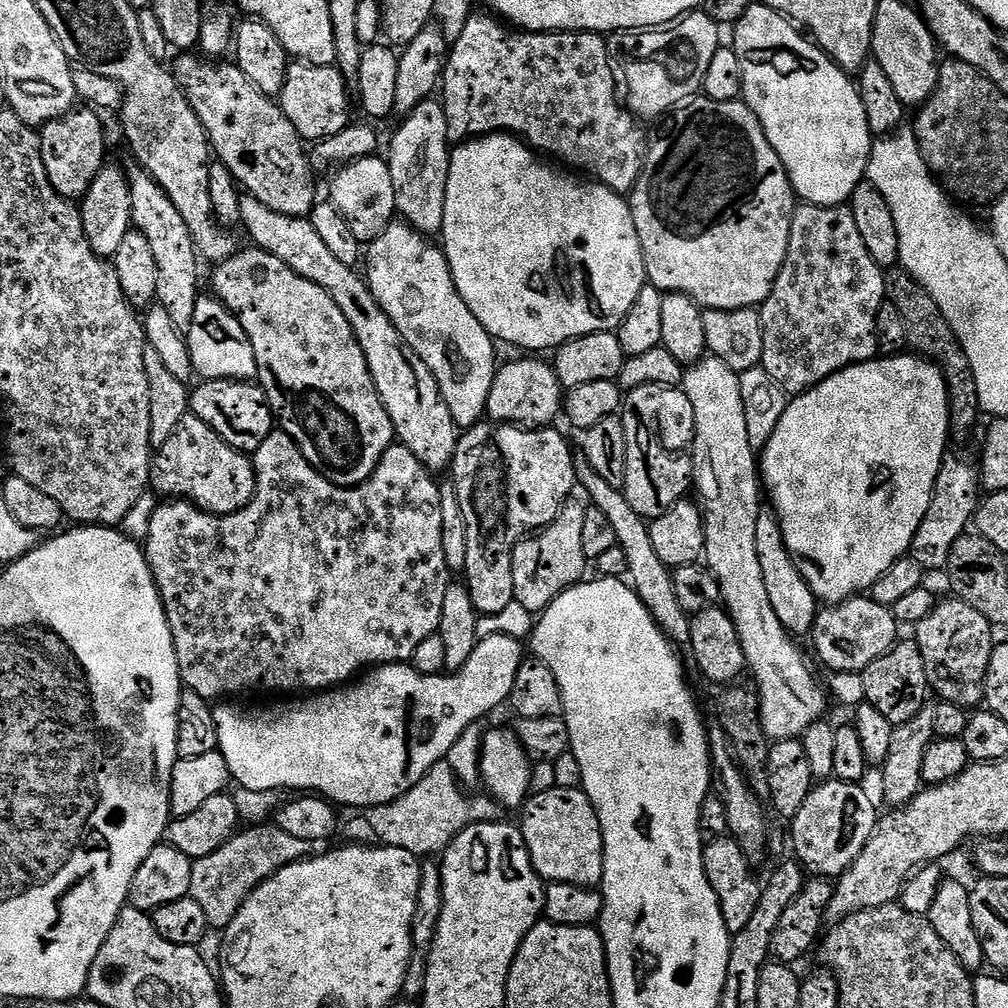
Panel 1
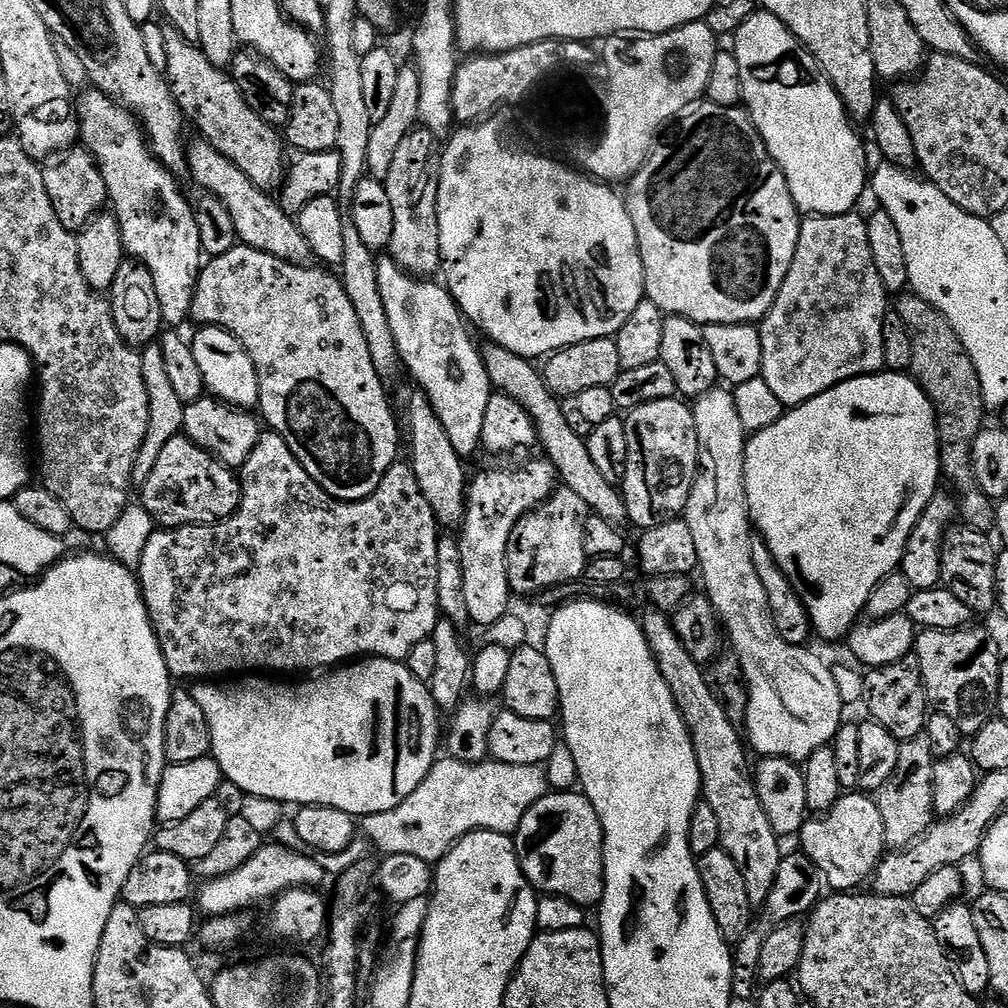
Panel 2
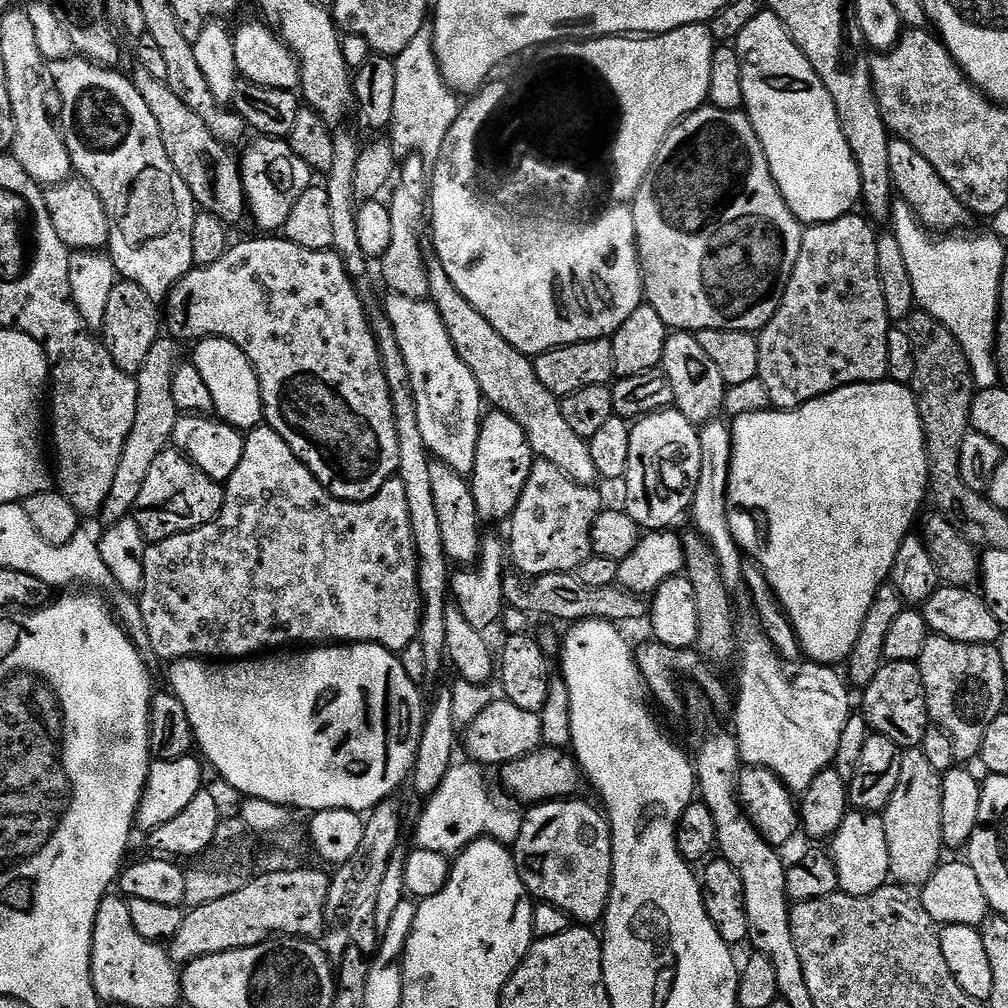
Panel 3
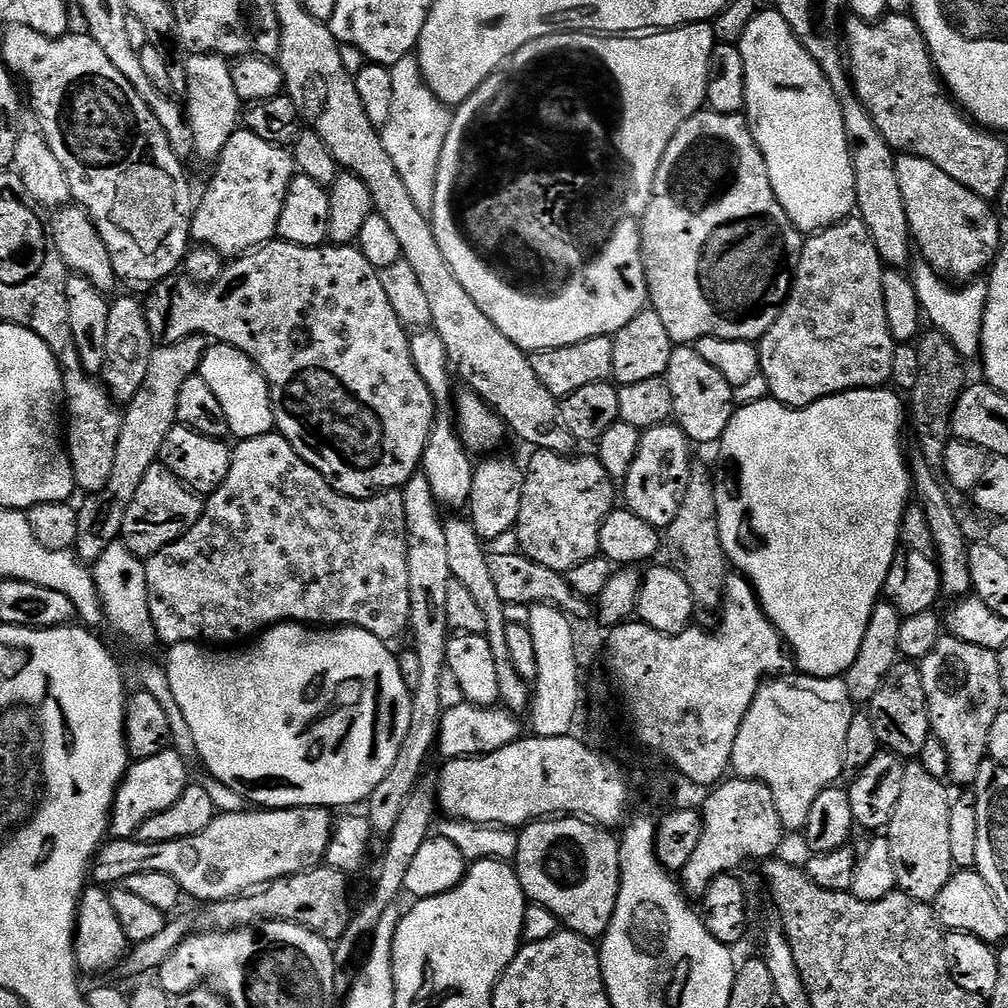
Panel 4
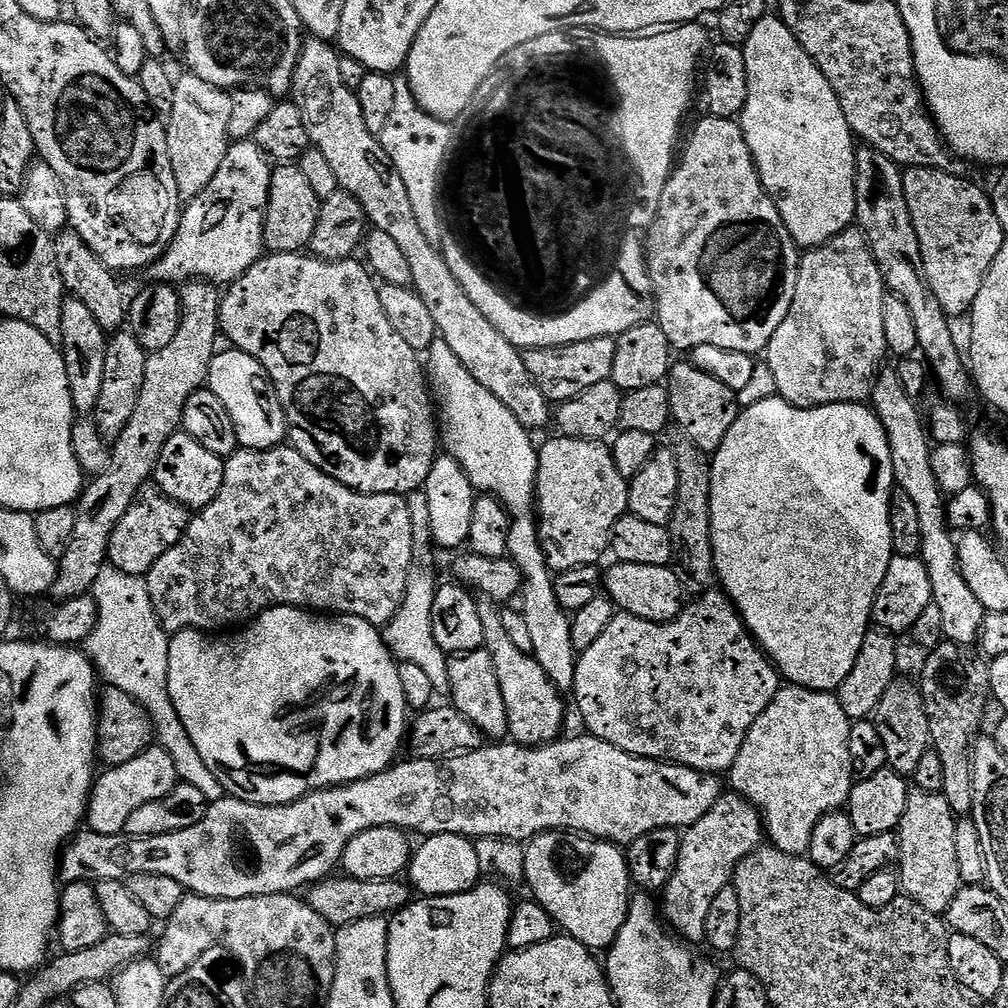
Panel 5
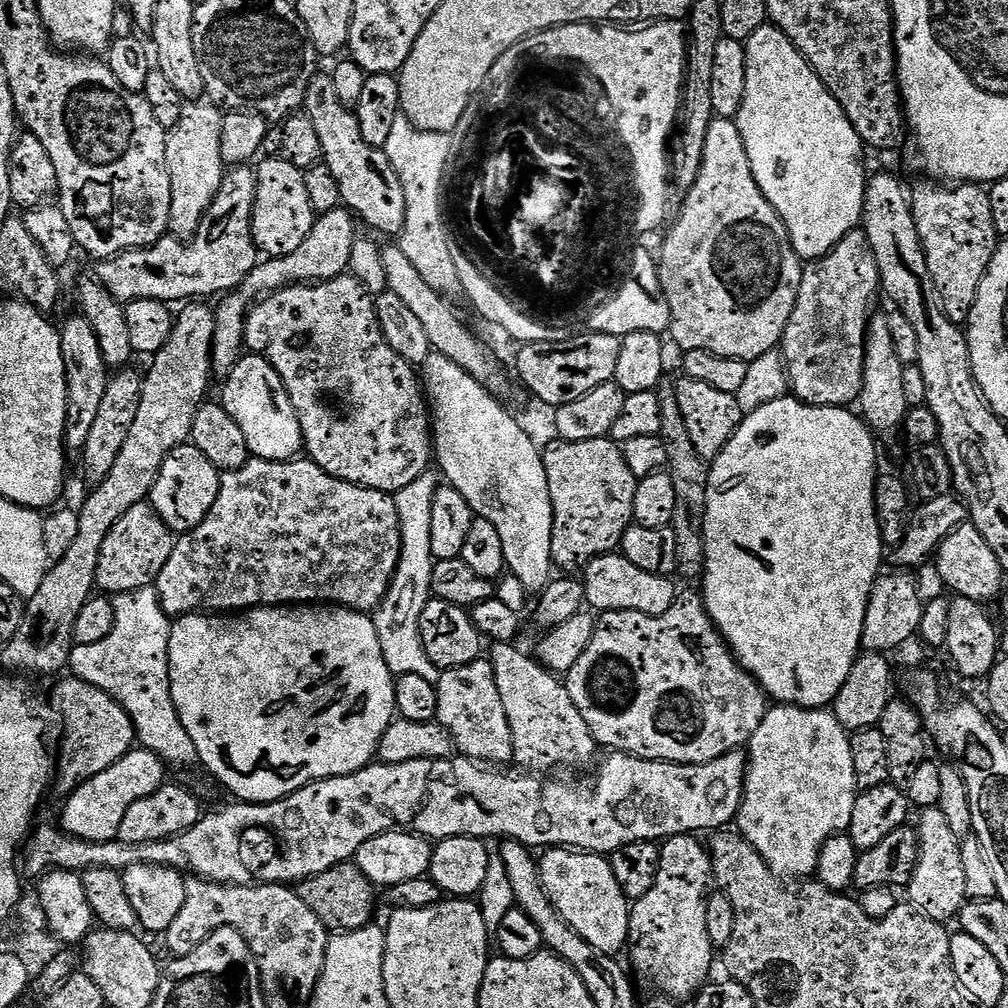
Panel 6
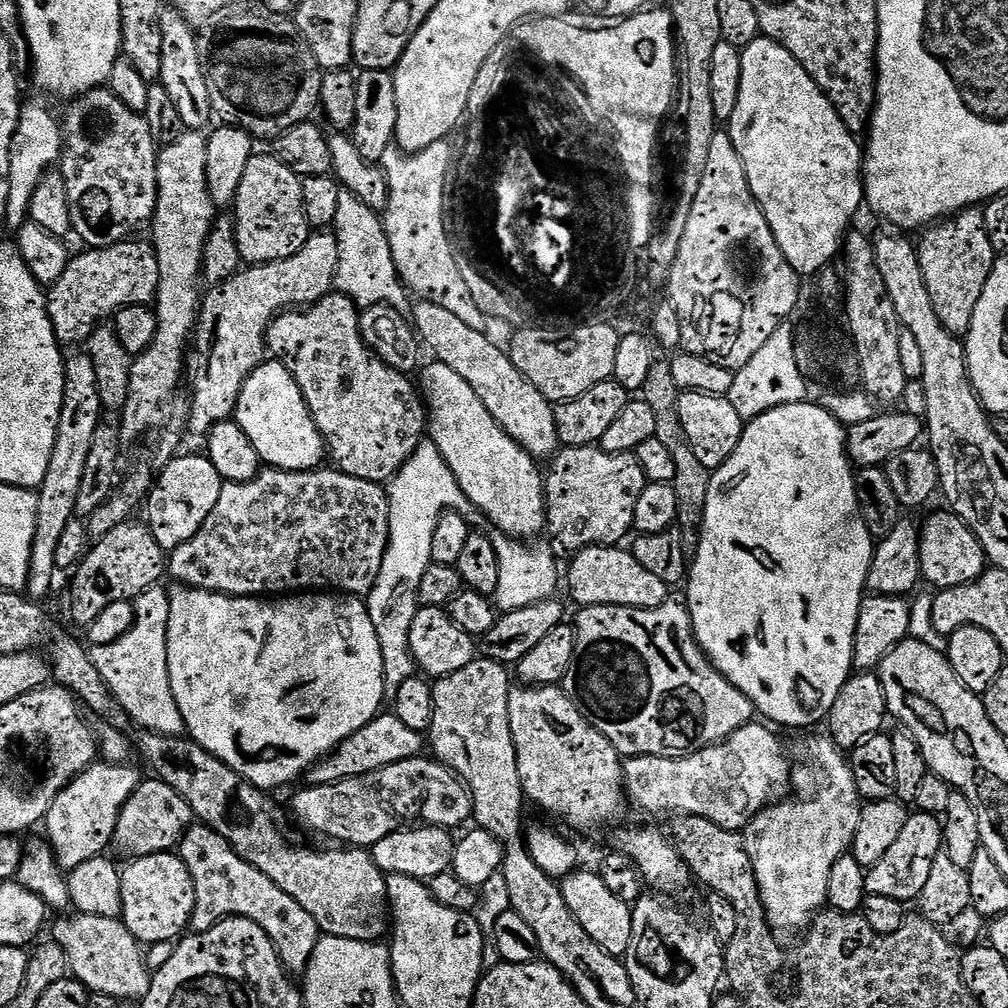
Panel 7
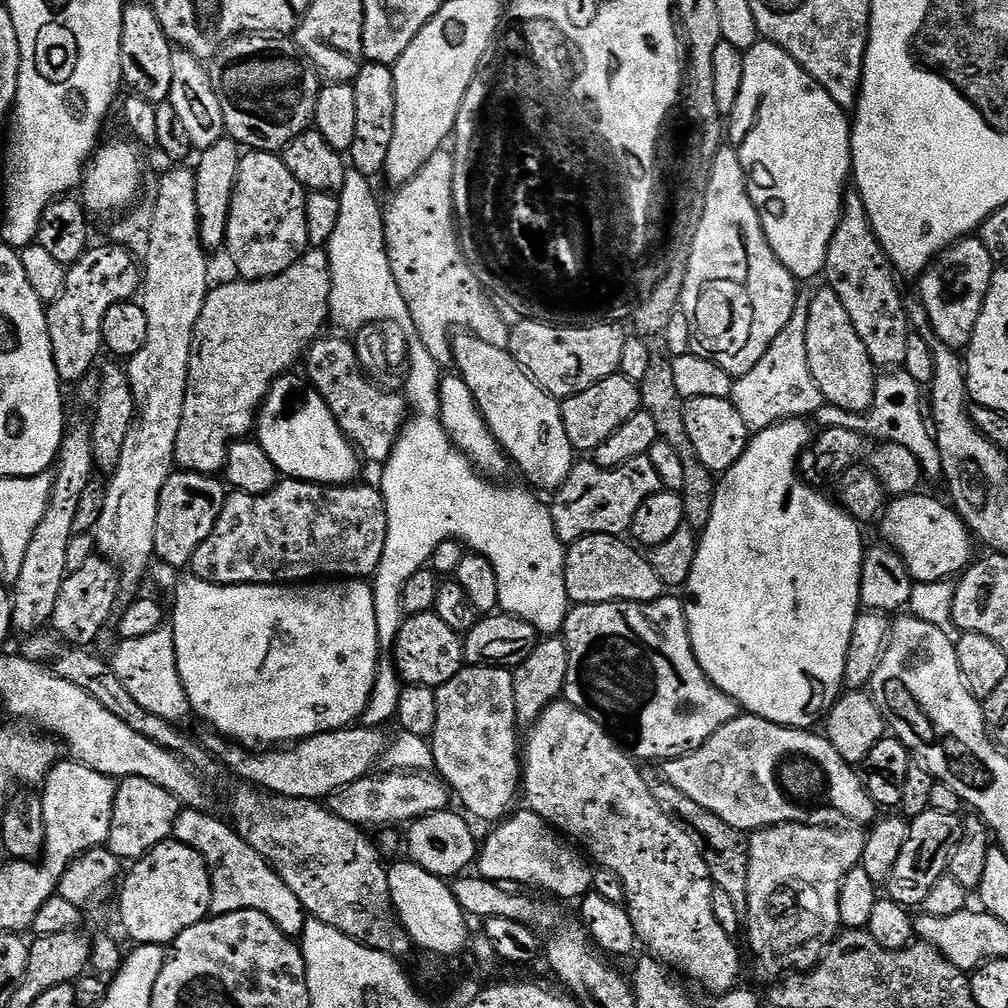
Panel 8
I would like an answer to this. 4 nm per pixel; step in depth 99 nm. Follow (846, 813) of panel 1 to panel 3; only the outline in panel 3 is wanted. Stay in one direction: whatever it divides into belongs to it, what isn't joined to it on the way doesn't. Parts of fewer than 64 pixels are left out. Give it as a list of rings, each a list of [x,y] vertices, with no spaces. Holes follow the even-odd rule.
[[[849,811],[842,826],[830,841],[830,855],[836,863],[839,891],[848,896],[869,896],[889,883],[890,846],[886,846],[883,815],[874,812]]]

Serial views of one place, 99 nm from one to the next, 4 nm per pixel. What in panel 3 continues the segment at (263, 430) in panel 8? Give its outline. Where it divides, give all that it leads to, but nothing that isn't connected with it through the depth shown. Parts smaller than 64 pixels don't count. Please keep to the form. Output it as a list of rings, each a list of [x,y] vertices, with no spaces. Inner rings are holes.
[[[210,336],[195,345],[196,353],[190,356],[198,374],[206,381],[206,386],[214,398],[214,412],[219,419],[241,430],[251,430],[264,420],[264,403],[260,393],[260,383],[252,363],[242,354],[234,342]]]

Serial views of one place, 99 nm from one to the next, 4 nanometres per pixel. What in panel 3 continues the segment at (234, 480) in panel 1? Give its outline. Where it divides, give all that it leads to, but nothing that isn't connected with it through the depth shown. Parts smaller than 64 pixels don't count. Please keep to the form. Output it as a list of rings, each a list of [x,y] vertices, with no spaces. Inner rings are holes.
[[[170,446],[154,458],[146,483],[142,485],[142,494],[138,494],[138,502],[134,509],[134,519],[142,530],[145,541],[155,542],[201,528],[215,520],[224,505],[225,485],[219,480],[212,480],[190,458]]]

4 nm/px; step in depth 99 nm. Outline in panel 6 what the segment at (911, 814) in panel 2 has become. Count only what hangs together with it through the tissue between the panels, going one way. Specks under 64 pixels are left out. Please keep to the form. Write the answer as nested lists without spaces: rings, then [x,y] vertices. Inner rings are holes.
[[[937,806],[925,808],[919,813],[920,853],[916,869],[906,885],[907,899],[913,908],[926,914],[931,920],[955,921],[965,904],[969,903],[966,890],[966,866],[962,866],[961,837],[950,830],[946,814]]]

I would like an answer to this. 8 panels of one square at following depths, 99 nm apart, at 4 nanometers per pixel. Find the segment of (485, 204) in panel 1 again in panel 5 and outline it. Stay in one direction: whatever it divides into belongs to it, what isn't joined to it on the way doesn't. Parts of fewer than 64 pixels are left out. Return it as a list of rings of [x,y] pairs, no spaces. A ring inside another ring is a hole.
[[[636,234],[625,236],[621,246],[620,254],[615,258],[616,276],[611,276],[611,283],[604,285],[604,288],[596,292],[588,303],[581,304],[569,316],[559,320],[537,320],[532,316],[525,316],[525,311],[514,306],[486,280],[478,274],[470,262],[466,260],[460,243],[457,239],[445,239],[442,244],[444,261],[454,270],[454,278],[462,282],[462,290],[470,294],[470,302],[498,326],[498,330],[515,348],[527,350],[530,348],[549,348],[550,346],[562,346],[570,342],[586,342],[590,338],[602,338],[603,336],[617,337],[630,326],[638,326],[649,319],[654,308],[652,299],[652,283],[648,277],[648,265],[646,263],[646,248],[641,237]]]

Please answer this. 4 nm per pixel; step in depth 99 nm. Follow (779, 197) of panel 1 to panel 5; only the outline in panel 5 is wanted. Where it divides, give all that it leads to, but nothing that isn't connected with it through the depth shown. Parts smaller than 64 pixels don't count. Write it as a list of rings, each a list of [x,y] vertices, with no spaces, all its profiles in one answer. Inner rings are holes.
[[[705,115],[692,128],[688,141],[683,141],[682,151],[678,156],[678,163],[673,167],[672,175],[668,177],[666,186],[662,190],[660,205],[656,211],[652,225],[646,232],[646,263],[648,265],[648,277],[652,283],[652,299],[654,301],[654,320],[659,324],[662,334],[670,341],[673,349],[684,351],[684,354],[691,353],[694,346],[718,346],[722,350],[742,350],[742,354],[760,354],[770,338],[774,338],[774,330],[782,326],[782,318],[790,310],[790,302],[794,302],[794,294],[791,290],[784,292],[772,292],[779,282],[780,276],[795,273],[800,267],[800,256],[798,246],[792,240],[790,230],[782,222],[778,214],[778,206],[772,201],[764,183],[760,181],[760,175],[756,169],[754,158],[750,154],[750,146],[746,146],[744,131],[740,129],[736,120],[727,120],[717,116]],[[691,362],[673,363],[668,370],[666,387],[670,394],[670,410],[674,424],[684,431],[683,439],[689,444],[698,446],[698,450],[714,454],[726,442],[726,434],[730,434],[730,426],[734,426],[736,417],[742,409],[736,400],[736,393],[731,392],[718,378],[710,378],[710,374],[702,374]]]

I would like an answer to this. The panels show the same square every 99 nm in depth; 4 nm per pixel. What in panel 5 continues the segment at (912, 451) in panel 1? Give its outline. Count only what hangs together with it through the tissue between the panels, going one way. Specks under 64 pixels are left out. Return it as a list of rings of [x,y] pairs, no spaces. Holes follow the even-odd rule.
[[[779,398],[763,400],[741,411],[734,426],[730,426],[730,434],[726,434],[726,442],[722,442],[711,462],[712,557],[723,591],[732,599],[744,625],[764,649],[765,656],[775,664],[777,672],[789,685],[815,692],[835,693],[842,682],[846,682],[846,674],[850,674],[854,661],[858,659],[858,650],[862,650],[862,642],[872,624],[872,607],[878,586],[882,586],[882,578],[886,578],[886,570],[894,555],[890,534],[890,498],[896,479],[890,462],[890,442],[882,422],[867,403],[795,408]]]

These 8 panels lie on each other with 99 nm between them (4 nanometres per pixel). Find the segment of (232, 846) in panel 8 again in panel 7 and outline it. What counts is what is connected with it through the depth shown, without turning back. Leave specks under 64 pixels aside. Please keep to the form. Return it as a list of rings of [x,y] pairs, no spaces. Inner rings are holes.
[[[196,822],[191,828],[186,829],[184,837],[180,839],[178,845],[178,855],[184,859],[194,878],[196,901],[190,925],[193,933],[210,930],[219,920],[224,920],[227,916],[250,918],[254,922],[258,922],[258,926],[262,926],[262,930],[266,930],[270,942],[274,942],[280,960],[289,973],[303,974],[308,969],[308,963],[314,954],[314,946],[318,946],[322,933],[314,922],[314,918],[310,918],[310,914],[306,914],[306,910],[302,910],[302,906],[298,906],[298,902],[294,902],[294,898],[290,898],[290,894],[286,894],[286,890],[278,890],[278,886],[274,886],[274,882],[270,882],[270,878],[266,878],[266,874],[262,874],[262,870],[258,870],[253,864],[243,860],[233,850],[232,844],[207,824]]]

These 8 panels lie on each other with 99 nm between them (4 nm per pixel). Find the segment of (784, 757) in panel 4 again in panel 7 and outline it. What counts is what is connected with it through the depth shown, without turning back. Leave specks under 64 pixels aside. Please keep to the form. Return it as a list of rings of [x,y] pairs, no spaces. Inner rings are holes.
[[[827,734],[812,736],[804,744],[804,756],[812,763],[808,772],[808,781],[804,788],[808,791],[805,800],[785,798],[773,802],[757,814],[742,830],[744,844],[754,866],[758,890],[762,898],[764,916],[768,925],[777,933],[800,932],[811,925],[814,917],[828,904],[828,883],[830,870],[838,858],[842,858],[851,849],[854,834],[858,830],[862,797],[856,788],[854,774],[849,757]]]

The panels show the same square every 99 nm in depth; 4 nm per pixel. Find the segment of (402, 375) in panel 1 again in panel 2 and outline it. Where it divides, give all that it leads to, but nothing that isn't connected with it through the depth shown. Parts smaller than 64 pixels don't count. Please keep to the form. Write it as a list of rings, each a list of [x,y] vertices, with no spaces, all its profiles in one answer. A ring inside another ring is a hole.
[[[196,138],[193,144],[191,141],[187,149],[187,175],[192,176],[198,187],[204,188],[200,190],[209,196],[218,197],[222,206],[230,210],[230,218],[234,218],[236,239],[243,247],[269,252],[283,260],[291,260],[294,264],[304,264],[313,259],[314,253],[299,223],[273,197],[271,200],[268,197],[271,195],[265,189],[254,186],[254,182],[250,182],[250,178],[246,178],[246,174],[242,174],[234,162],[230,162],[230,158],[214,150],[214,146],[203,138]],[[423,394],[415,395],[408,400],[406,446],[412,450],[410,463],[418,484],[422,486],[422,494],[426,494],[426,500],[434,510],[437,525],[452,530],[455,524],[457,527],[464,523],[464,512],[468,509],[470,476],[469,473],[464,473],[465,461],[458,454],[458,450],[454,450],[454,445],[446,434],[446,426],[442,426],[438,414],[432,409],[432,403]]]

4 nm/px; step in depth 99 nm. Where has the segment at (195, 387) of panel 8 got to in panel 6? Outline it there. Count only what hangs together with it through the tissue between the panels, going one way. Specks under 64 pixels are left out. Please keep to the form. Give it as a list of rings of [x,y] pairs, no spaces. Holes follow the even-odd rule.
[[[343,206],[329,212],[319,213],[306,242],[302,242],[302,246],[298,246],[298,250],[294,250],[294,254],[268,258],[257,263],[256,269],[240,283],[239,288],[234,292],[227,293],[219,301],[219,303],[221,302],[220,308],[215,309],[216,325],[212,343],[212,371],[217,377],[227,377],[245,351],[244,321],[249,308],[257,300],[267,296],[269,292],[286,288],[289,284],[333,280],[349,271],[350,254],[358,239],[356,226],[358,226],[357,218]]]

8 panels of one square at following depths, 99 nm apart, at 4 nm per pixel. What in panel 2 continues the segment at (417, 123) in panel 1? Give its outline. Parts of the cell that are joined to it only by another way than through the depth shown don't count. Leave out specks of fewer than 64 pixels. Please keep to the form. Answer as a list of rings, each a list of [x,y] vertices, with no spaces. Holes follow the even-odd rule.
[[[420,126],[402,138],[402,146],[394,153],[394,163],[390,166],[387,176],[383,177],[384,189],[390,194],[390,208],[394,214],[394,234],[390,245],[391,259],[395,260],[405,272],[411,276],[432,278],[441,271],[440,234],[438,230],[438,194],[440,190],[440,157],[441,145],[438,143],[437,133],[429,132]]]

